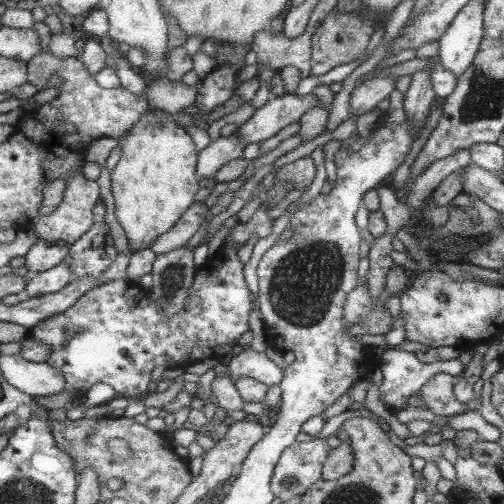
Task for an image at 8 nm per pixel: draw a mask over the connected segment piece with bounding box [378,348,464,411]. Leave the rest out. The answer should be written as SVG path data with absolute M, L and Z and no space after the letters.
M399 349L383 350L379 360L379 370L382 372L381 385L378 387L379 400L394 411L405 407L405 400L411 398L413 393L418 390L437 372L445 372L451 374L454 378L463 370L464 364L458 359L449 359L444 361L434 361L432 363L421 363L411 352Z

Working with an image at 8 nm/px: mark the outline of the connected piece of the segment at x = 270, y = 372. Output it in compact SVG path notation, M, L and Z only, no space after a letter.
M252 348L237 349L225 364L233 384L237 377L249 377L270 388L278 385L283 378L282 369L267 359L263 352L256 352Z

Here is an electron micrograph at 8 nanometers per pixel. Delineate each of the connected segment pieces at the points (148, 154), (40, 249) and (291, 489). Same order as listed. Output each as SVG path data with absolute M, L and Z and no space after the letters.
M149 108L122 138L122 154L111 170L115 215L127 237L127 251L145 250L170 231L189 210L197 192L195 146L171 118L159 118Z
M41 239L26 255L25 267L31 272L31 276L47 272L62 264L70 252L71 246L67 242L57 241L51 244Z
M324 438L291 443L275 464L270 479L274 498L289 500L303 494L313 483L319 483L329 447Z

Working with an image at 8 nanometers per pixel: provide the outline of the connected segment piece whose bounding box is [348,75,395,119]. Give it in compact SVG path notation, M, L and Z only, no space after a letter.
M371 77L363 80L359 86L355 86L349 98L349 117L357 118L359 115L369 112L376 107L377 102L388 98L389 92L394 89L393 77Z

